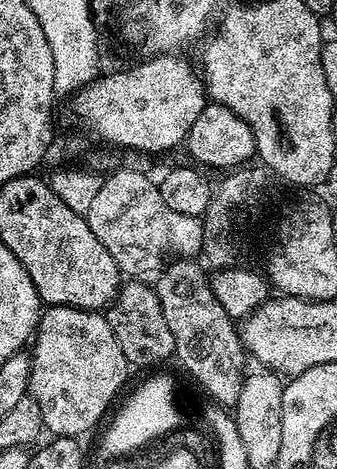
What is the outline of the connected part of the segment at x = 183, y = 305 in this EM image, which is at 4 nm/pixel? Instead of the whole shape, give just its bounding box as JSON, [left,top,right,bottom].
[155,258,247,408]

